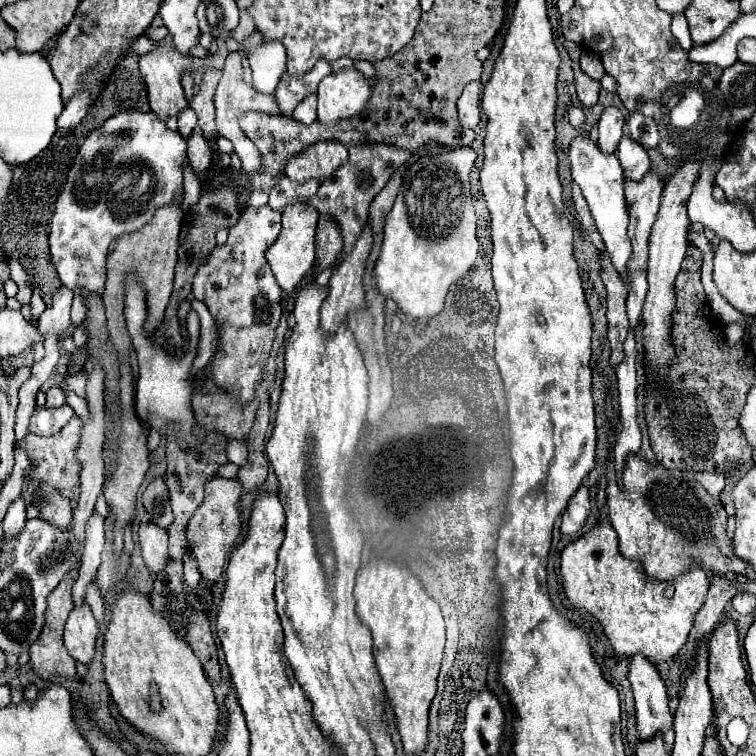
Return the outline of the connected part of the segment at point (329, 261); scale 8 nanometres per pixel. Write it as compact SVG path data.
M327 215L319 217L317 231L315 231L315 247L317 247L317 265L321 269L331 267L343 249L341 229Z

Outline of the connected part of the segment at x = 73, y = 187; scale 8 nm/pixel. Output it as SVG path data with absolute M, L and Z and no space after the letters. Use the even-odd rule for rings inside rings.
M119 113L107 119L99 129L89 133L85 143L81 145L75 165L69 171L67 183L55 203L55 215L51 221L49 233L49 249L51 261L59 273L59 279L65 287L75 293L71 307L71 321L79 325L85 319L83 299L89 293L103 293L105 285L105 259L109 243L125 233L133 233L145 223L151 221L157 207L163 203L175 201L183 193L183 161L185 161L187 141L177 133L167 129L165 121L157 119L153 113ZM101 171L101 181L97 185L89 185L85 181L87 173Z

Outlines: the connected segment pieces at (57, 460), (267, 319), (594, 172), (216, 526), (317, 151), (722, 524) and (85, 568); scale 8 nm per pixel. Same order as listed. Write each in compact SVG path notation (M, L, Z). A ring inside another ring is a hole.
M73 417L57 435L51 437L39 437L39 435L27 435L23 439L23 447L29 451L31 461L33 461L33 469L29 471L29 479L47 487L47 489L55 489L61 495L71 497L73 491L79 487L79 461L75 457L75 447L79 443L79 433L81 433L81 425L83 421L79 417Z
M269 205L245 207L237 225L229 229L227 243L213 249L207 263L199 267L193 281L193 295L209 307L221 337L219 351L207 367L207 391L215 383L217 387L233 393L239 403L249 403L253 399L283 313L279 303L281 287L277 285L271 267L265 261L265 251L277 239L279 231L279 211L273 211Z
M581 133L579 137L575 137L571 141L569 161L571 161L573 181L583 191L583 197L585 197L585 201L589 205L589 211L591 211L591 217L595 219L595 225L597 225L597 229L603 237L603 243L607 247L605 251L611 257L615 269L625 279L625 265L627 265L627 259L631 257L631 243L629 243L629 237L627 237L629 217L627 217L627 203L625 203L625 197L623 197L625 177L623 177L621 163L615 155L601 153L599 147L591 141L589 133Z
M223 477L211 479L205 485L203 503L197 507L197 511L193 513L193 517L189 521L187 545L199 563L201 577L209 583L215 583L221 579L221 575L225 571L227 555L231 553L231 549L233 549L233 545L241 533L241 519L239 519L239 509L237 509L241 491L243 491L243 487L235 479L223 479Z
M333 141L313 143L313 147L307 147L305 151L289 157L289 163L285 163L285 175L297 183L303 183L307 179L323 181L345 159L347 159L347 147L343 143Z
M629 455L625 471L621 473L621 483L613 475L613 461L607 459L607 507L609 521L619 535L619 551L627 559L637 559L643 563L647 575L659 581L673 581L677 575L685 573L691 563L697 563L705 571L717 575L743 575L745 561L741 561L729 543L727 537L727 513L719 501L719 493L725 487L725 477L717 473L699 473L699 471L667 471L659 463L653 465L641 455Z
M93 511L89 517L89 523L85 525L85 545L83 545L83 557L81 557L81 569L79 577L73 585L73 601L79 605L85 599L85 587L95 577L99 563L101 563L101 551L105 547L105 519Z

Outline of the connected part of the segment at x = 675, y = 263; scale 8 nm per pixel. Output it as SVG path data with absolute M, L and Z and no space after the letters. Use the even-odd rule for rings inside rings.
M685 161L675 175L665 183L663 197L661 197L661 209L657 215L657 221L653 225L651 237L649 237L649 293L643 305L643 323L645 323L645 359L651 363L651 367L667 367L675 359L675 351L669 343L669 329L671 329L671 311L675 307L675 295L673 295L673 281L681 269L681 261L687 251L687 201L693 189L693 183L697 179L699 163Z

